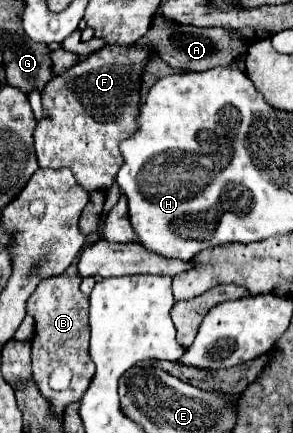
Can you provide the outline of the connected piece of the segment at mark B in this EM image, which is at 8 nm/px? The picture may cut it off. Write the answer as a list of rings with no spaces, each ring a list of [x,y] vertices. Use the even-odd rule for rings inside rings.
[[[80,253],[64,273],[40,281],[26,307],[28,315],[36,319],[36,337],[32,339],[34,381],[38,383],[40,393],[52,401],[56,415],[62,415],[64,407],[72,401],[78,401],[94,377],[94,365],[88,355],[88,297],[80,291],[82,277],[76,267],[78,259]],[[50,376],[54,376],[54,384],[61,386],[62,383],[65,388],[52,388]]]

